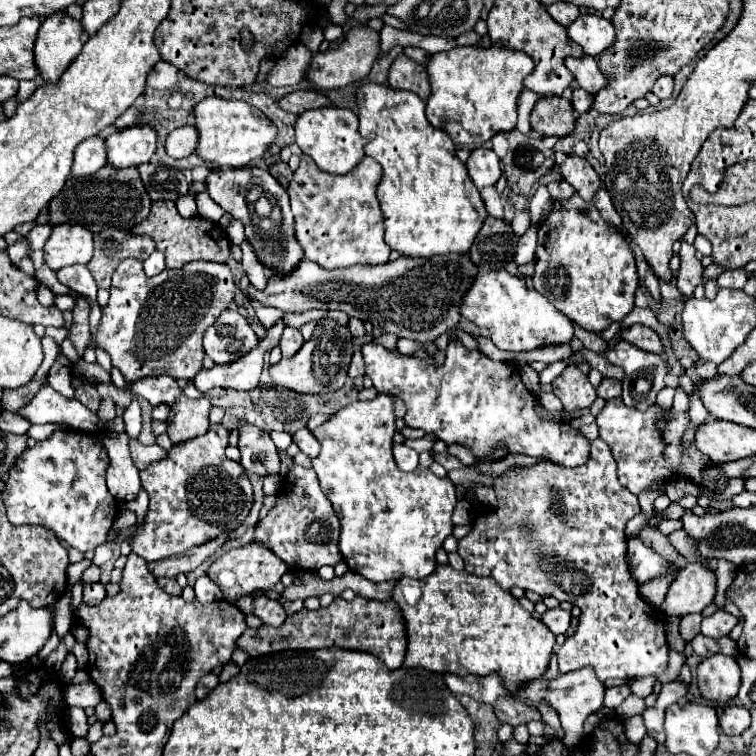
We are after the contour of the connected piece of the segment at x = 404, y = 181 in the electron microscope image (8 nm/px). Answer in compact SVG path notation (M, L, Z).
M366 82L356 90L356 114L360 120L360 134L366 140L366 156L382 166L382 180L378 184L378 198L384 214L386 244L404 256L430 258L434 254L466 254L488 216L478 188L470 182L466 166L456 156L456 146L442 130L430 126L424 116L426 102L406 90L390 90L390 86Z

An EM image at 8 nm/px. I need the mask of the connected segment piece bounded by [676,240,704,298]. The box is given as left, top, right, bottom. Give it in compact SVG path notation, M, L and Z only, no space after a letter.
M682 240L682 250L680 250L682 266L680 266L678 276L676 276L676 286L678 286L678 290L680 290L686 298L690 298L692 292L694 292L694 288L696 288L696 284L702 282L702 272L704 272L702 264L700 264L700 260L694 256L694 252L696 252L694 246L692 246L692 244L686 244L686 242Z

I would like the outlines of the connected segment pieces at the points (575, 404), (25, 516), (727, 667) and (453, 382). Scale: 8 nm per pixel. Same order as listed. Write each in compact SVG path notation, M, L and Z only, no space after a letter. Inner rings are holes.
M574 362L568 364L568 368L552 382L554 394L564 404L566 412L590 408L596 400L596 390L588 382L588 376L584 376Z
M56 430L46 442L24 450L10 468L6 492L2 492L8 520L16 526L46 526L78 551L93 551L106 542L108 528L118 514L118 502L106 488L106 464L108 454L98 436Z
M714 654L704 658L698 664L698 688L702 698L706 700L718 700L720 704L724 704L728 698L736 698L738 688L740 688L740 668L736 664L736 660L732 656L724 656L724 654Z
M450 340L446 348L446 360L442 366L434 366L418 356L408 356L398 352L398 348L388 350L382 344L368 342L362 346L364 362L366 362L366 376L374 382L374 388L378 392L390 392L404 400L408 412L404 416L406 426L410 428L422 428L424 432L436 434L446 444L462 442L480 460L488 460L492 456L492 446L498 442L504 442L508 446L510 454L526 454L526 456L540 456L550 462L556 462L566 468L576 468L586 462L590 456L590 440L576 428L572 428L568 422L550 424L540 420L534 414L536 396L526 390L526 386L520 380L520 372L516 364L508 362L494 362L488 356L484 356L478 350L468 350L462 346L460 340Z

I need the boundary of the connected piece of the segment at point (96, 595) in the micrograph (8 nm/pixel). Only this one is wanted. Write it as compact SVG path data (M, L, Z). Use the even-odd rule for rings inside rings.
M100 582L84 586L84 602L86 604L94 606L94 604L100 604L104 598L106 598L106 590L104 590L104 586Z

